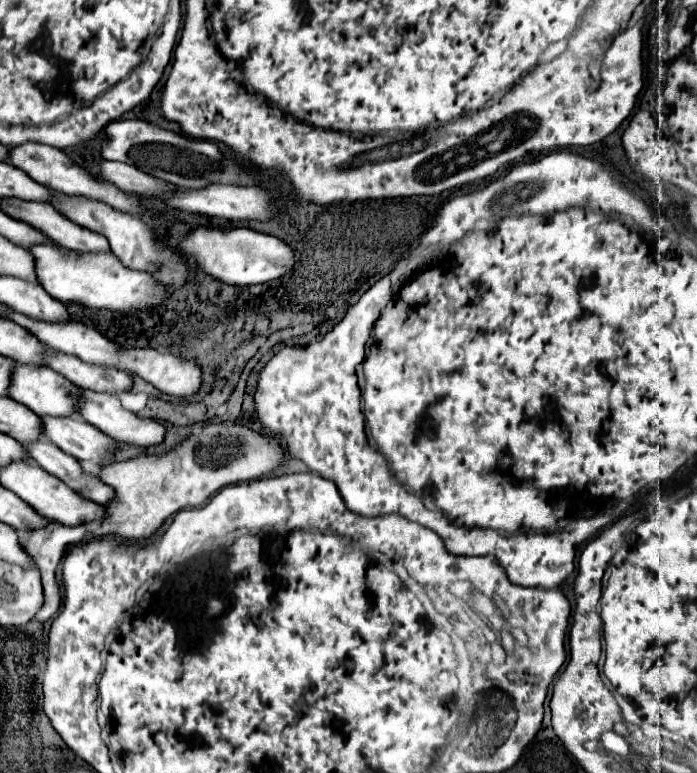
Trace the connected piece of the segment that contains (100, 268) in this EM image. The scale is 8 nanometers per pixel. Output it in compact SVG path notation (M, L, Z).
M42 242L26 248L36 260L36 276L42 288L60 302L78 302L88 308L110 308L128 312L132 308L158 306L164 300L164 288L158 286L148 272L126 268L112 252L78 254L52 242Z

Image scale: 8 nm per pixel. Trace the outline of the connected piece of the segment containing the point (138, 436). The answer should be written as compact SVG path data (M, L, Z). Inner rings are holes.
M80 390L80 400L78 400L78 410L76 410L88 424L96 426L98 430L102 430L104 434L108 434L114 440L126 442L126 444L136 444L136 446L152 446L152 444L160 444L164 440L164 432L166 428L160 422L144 422L140 420L136 414L128 412L122 408L120 398L108 392L88 392L88 390Z

